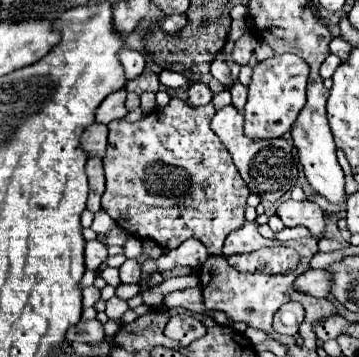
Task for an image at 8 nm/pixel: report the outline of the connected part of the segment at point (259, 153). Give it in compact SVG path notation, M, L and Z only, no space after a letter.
M227 105L213 115L211 129L221 139L221 143L227 147L227 151L231 153L233 163L239 169L239 175L243 177L243 181L251 193L263 197L265 193L279 191L283 195L295 187L295 183L297 183L297 161L293 155L293 145L287 139L279 137L279 139L253 141L253 139L245 137L243 115L233 105Z

